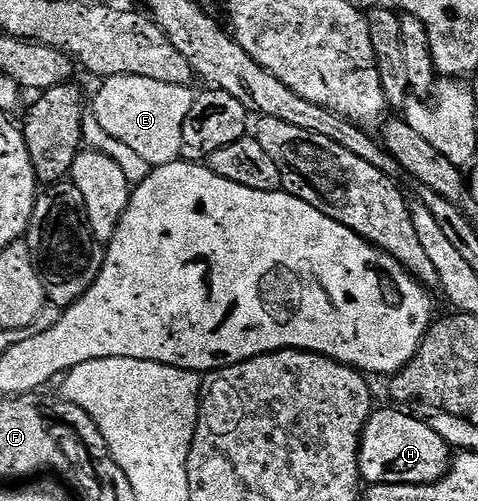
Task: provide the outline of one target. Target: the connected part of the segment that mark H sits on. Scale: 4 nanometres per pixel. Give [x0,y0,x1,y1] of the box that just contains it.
[358,408,452,485]

